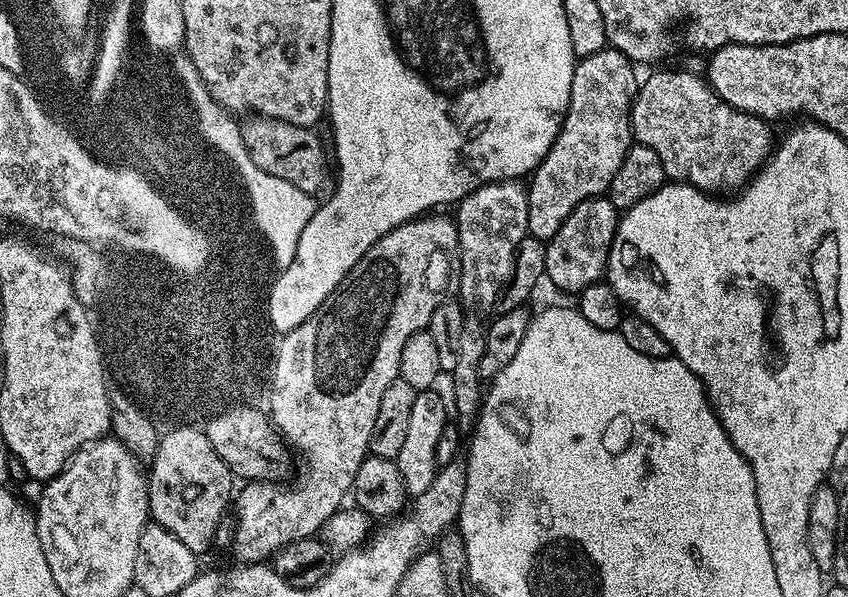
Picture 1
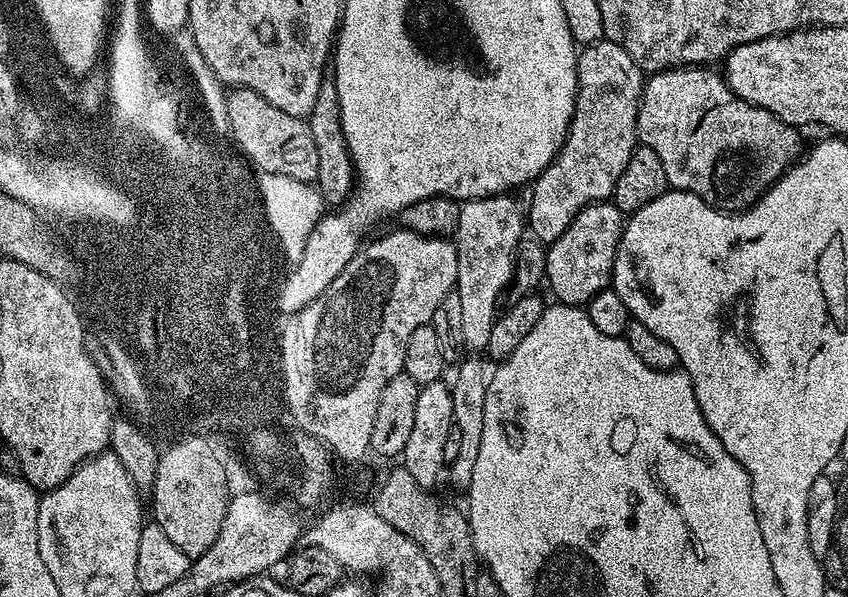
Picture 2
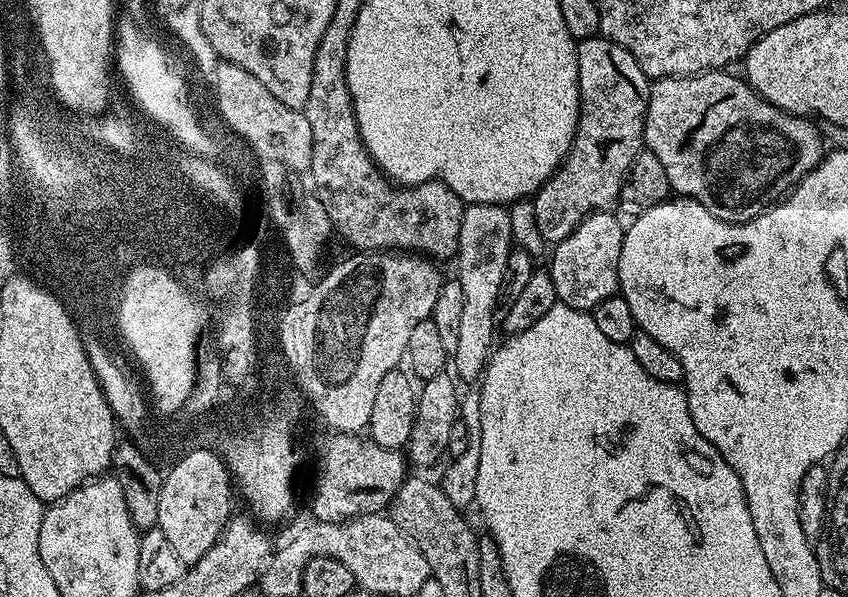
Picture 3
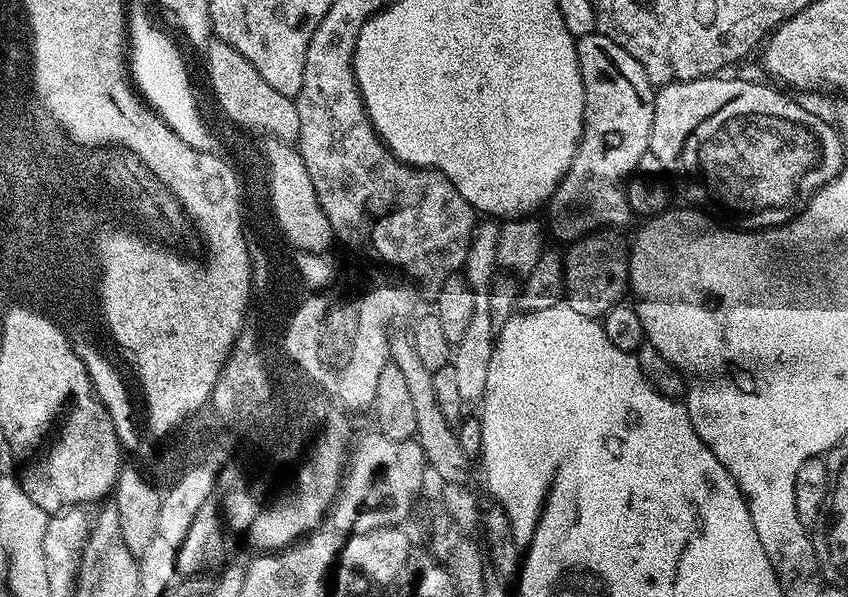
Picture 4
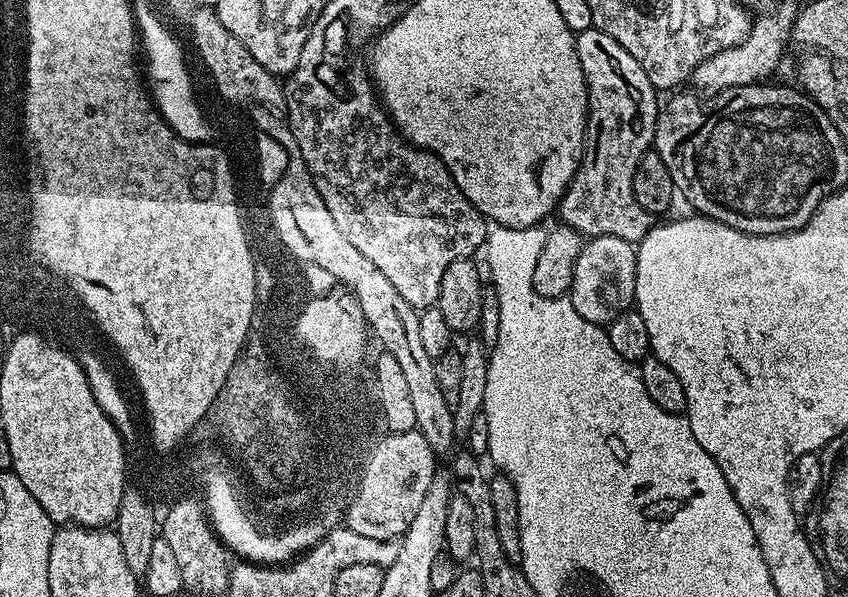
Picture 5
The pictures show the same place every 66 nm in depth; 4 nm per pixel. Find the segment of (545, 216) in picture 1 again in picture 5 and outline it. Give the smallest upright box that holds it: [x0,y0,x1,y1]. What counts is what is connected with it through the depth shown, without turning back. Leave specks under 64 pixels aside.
[558,27,658,246]

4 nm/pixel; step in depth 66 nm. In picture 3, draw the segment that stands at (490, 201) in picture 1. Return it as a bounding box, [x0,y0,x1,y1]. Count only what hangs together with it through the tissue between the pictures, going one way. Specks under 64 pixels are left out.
[454,204,514,381]

